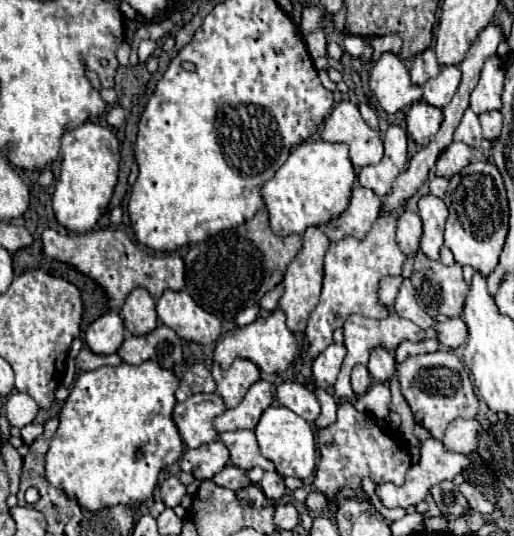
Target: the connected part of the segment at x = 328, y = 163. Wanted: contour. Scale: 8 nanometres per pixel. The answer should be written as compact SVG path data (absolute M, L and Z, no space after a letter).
M305 141L287 159L287 163L265 183L263 199L269 211L271 229L275 235L303 235L307 227L323 227L331 219L339 217L351 199L351 187L355 181L355 169L349 159L349 147L345 143L329 141Z

